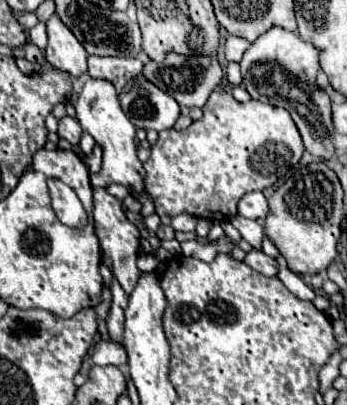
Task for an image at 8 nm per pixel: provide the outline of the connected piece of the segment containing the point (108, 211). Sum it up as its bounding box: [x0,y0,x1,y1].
[94,188,140,294]

